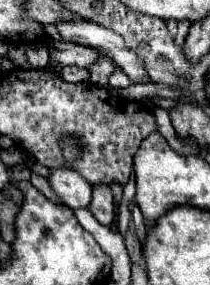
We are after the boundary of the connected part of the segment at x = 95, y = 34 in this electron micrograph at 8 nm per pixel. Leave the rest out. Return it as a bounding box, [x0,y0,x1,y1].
[56,21,152,83]

